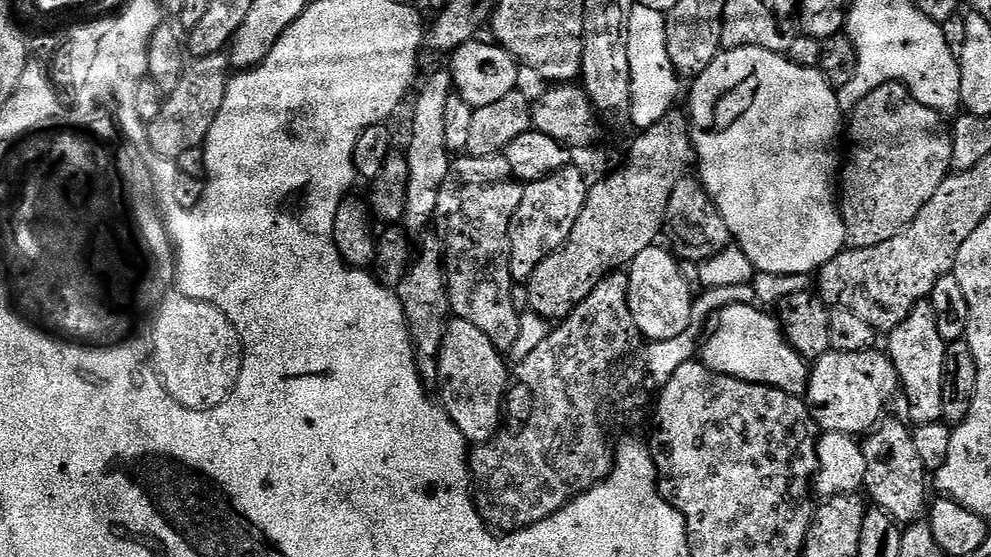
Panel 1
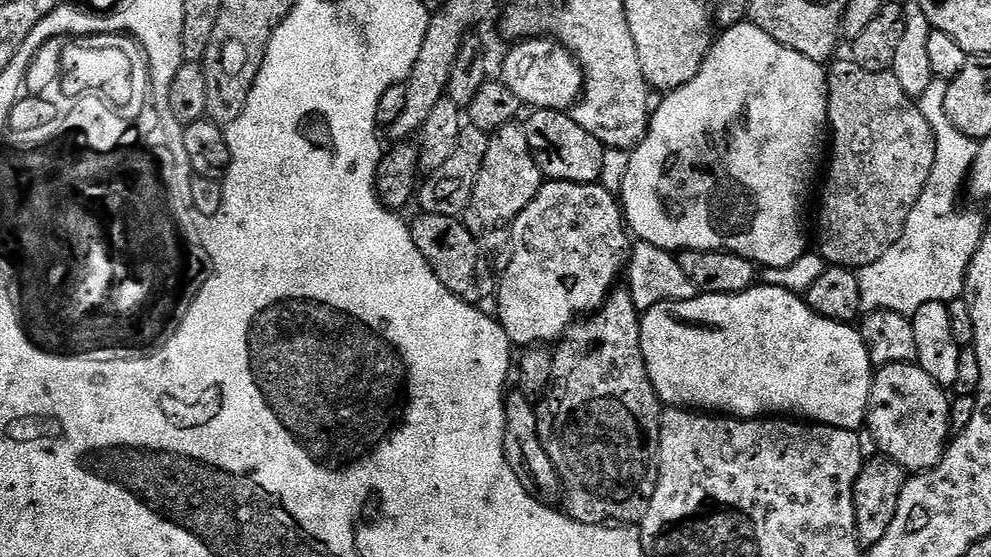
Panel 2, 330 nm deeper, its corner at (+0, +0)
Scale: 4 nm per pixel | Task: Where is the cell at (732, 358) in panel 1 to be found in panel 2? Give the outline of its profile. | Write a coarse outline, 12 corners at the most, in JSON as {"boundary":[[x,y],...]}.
{"boundary":[[767,286],[662,302],[642,358],[673,408],[860,430],[849,325]]}

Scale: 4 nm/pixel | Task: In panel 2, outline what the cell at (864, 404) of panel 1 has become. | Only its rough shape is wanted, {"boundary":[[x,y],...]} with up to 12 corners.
{"boundary":[[919,364],[875,369],[866,424],[887,459],[929,472],[950,396]]}

